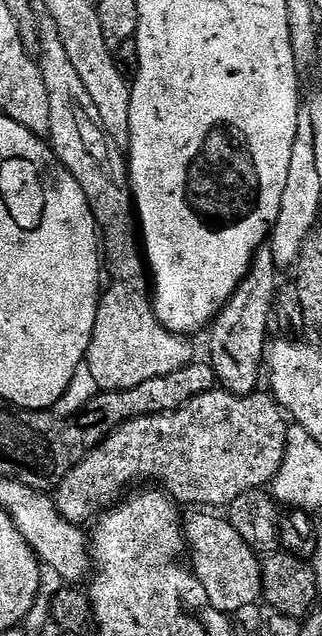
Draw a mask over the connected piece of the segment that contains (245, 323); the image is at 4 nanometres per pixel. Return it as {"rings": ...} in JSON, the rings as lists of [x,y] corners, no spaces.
{"rings":[[[261,247],[242,283],[210,326],[210,364],[216,373],[217,382],[228,392],[236,393],[240,397],[257,392],[259,385],[256,384],[262,381],[262,366],[265,364],[266,350],[270,344],[268,324],[272,321],[272,308],[276,305],[276,272],[278,266],[271,248]]]}

